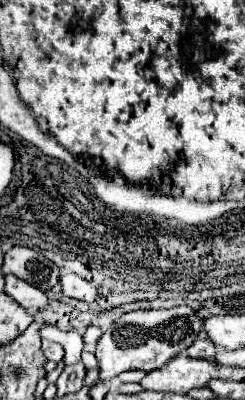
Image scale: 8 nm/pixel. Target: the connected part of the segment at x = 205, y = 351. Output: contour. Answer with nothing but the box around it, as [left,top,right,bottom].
[187,339,215,359]

